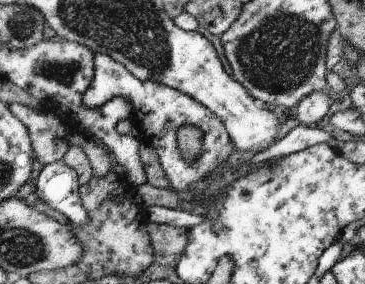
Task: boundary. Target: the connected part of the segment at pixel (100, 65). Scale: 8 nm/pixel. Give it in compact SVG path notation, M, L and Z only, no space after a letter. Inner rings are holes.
M95 53L93 62L95 64L95 76L83 93L83 106L87 110L91 110L91 108L101 108L103 104L107 104L109 100L117 96L129 98L129 102L133 106L130 120L134 126L139 128L141 141L149 144L157 152L159 164L163 167L163 172L173 190L187 192L191 188L191 184L197 184L199 180L213 174L215 168L231 156L233 152L231 137L223 122L206 106L173 87L167 86L167 84L161 84L157 79L136 78L125 68L124 64L113 60L108 54ZM182 126L197 126L203 132L201 156L195 160L198 166L195 163L187 164L179 152L177 130Z

